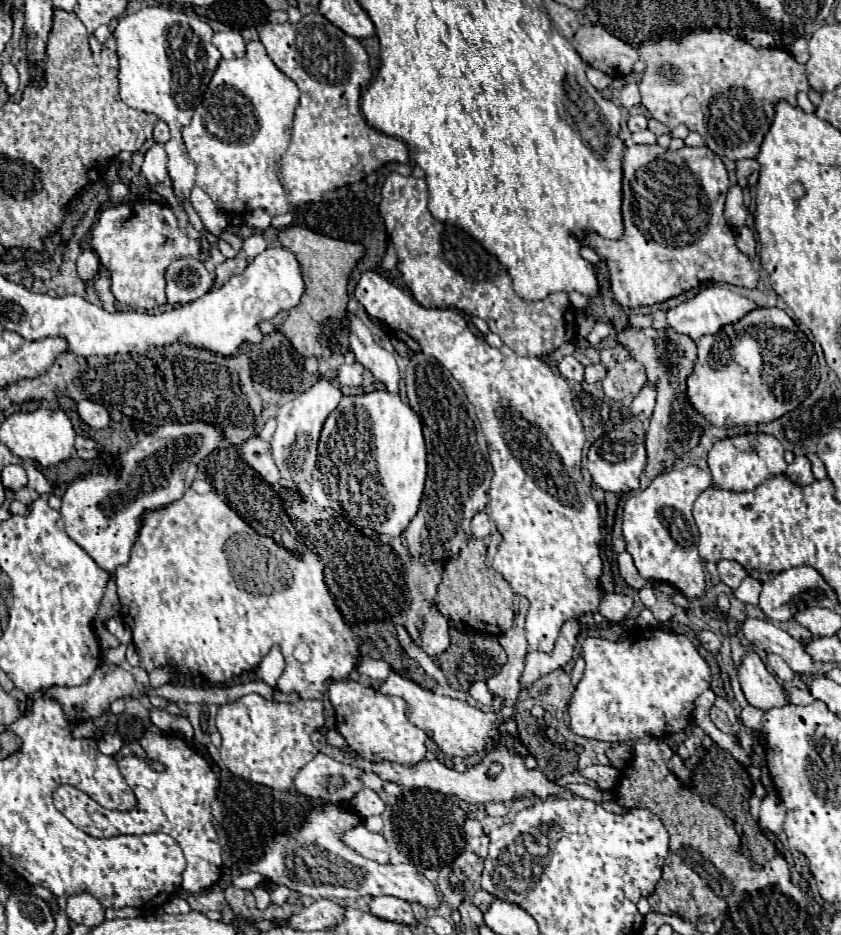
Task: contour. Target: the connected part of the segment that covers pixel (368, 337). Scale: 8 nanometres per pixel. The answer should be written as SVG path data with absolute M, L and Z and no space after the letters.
M348 313L350 317L350 347L356 355L356 359L364 365L364 369L368 369L380 383L386 385L388 393L398 393L398 385L400 385L400 371L396 365L396 359L392 353L384 351L382 347L378 347L372 339L372 333L368 331L368 327L354 317L352 313Z

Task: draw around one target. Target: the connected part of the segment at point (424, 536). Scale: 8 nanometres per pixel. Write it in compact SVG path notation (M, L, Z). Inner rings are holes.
M414 353L406 367L408 405L424 423L428 449L428 479L422 497L422 509L410 521L404 537L408 543L408 607L402 613L408 635L420 643L428 655L444 653L450 646L449 623L436 609L436 591L448 559L456 557L468 541L470 519L488 505L488 487L494 471L490 469L488 445L484 441L472 403L466 399L460 383L434 357Z

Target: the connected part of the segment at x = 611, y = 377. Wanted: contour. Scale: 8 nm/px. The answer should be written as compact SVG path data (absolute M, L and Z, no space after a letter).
M626 359L622 363L616 363L612 369L608 369L606 377L602 379L602 387L604 393L618 401L618 393L622 389L622 393L626 395L626 399L638 395L638 391L646 385L646 373L642 369L642 365L634 359Z

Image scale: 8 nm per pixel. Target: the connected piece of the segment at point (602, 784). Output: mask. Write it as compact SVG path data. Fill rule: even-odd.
M592 765L588 769L580 771L586 779L594 779L601 789L610 789L614 787L615 782L620 778L620 772L613 766Z

